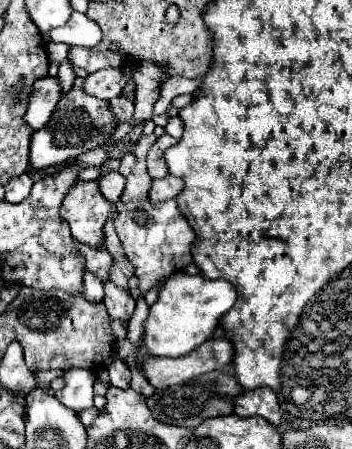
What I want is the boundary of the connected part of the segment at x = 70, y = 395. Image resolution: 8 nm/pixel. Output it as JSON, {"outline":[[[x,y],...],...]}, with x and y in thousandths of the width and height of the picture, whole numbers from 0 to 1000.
{"outline":[[[196,822],[179,831],[179,840],[190,853],[173,871],[151,875],[156,889],[213,920],[264,906],[264,853],[276,835],[247,822]]]}

